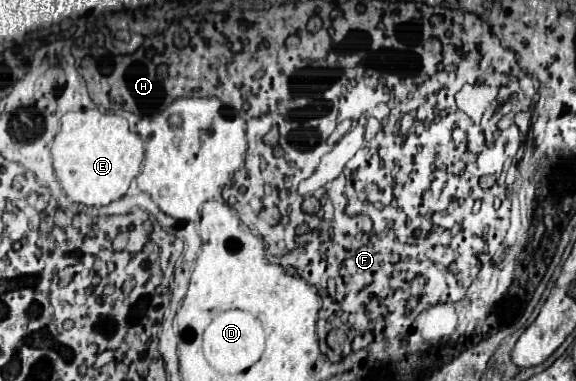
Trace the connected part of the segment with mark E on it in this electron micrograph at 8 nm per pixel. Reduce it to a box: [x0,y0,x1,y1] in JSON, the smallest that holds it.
[51,108,143,206]

